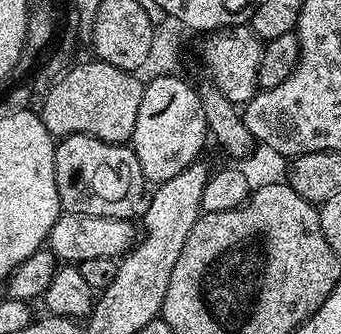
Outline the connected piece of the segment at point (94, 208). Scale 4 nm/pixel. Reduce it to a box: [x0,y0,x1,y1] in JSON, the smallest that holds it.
[54,135,148,219]

